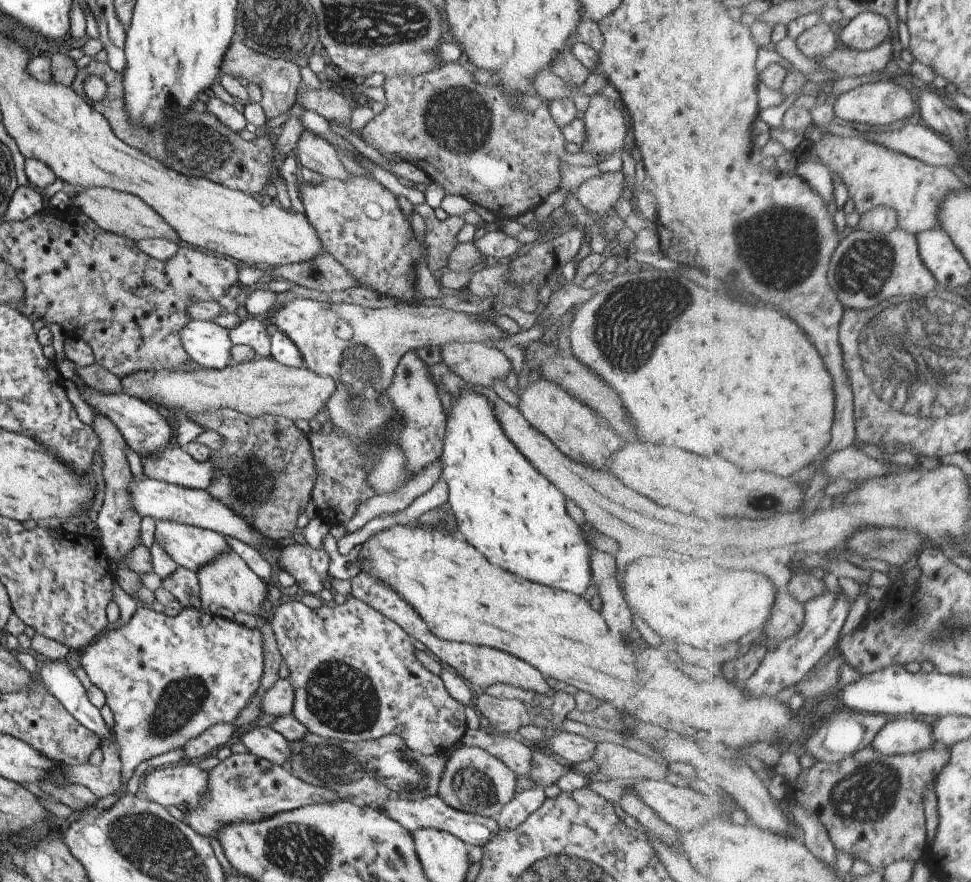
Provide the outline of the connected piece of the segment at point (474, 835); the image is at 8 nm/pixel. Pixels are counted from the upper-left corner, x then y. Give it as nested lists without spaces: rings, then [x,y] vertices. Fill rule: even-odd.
[[[425,796],[421,800],[385,800],[377,808],[379,808],[380,813],[383,812],[389,820],[399,824],[407,832],[414,832],[419,828],[446,831],[458,840],[461,840],[469,848],[483,846],[483,844],[486,844],[495,836],[495,832],[500,830],[497,824],[495,824],[494,818],[481,817],[480,815],[454,810],[437,796]]]

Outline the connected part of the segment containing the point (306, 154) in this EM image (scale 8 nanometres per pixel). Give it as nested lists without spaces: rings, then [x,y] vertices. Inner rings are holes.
[[[304,129],[299,134],[292,153],[300,166],[317,172],[327,179],[349,180],[351,173],[346,170],[338,159],[336,150],[311,132]]]

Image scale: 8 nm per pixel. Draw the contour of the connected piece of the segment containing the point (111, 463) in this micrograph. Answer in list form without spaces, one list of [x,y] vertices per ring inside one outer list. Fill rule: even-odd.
[[[94,412],[93,426],[92,430],[97,434],[99,438],[99,454],[101,454],[101,462],[103,463],[102,474],[103,474],[103,499],[101,500],[101,508],[97,512],[97,516],[93,523],[92,527],[96,527],[101,536],[99,538],[99,545],[102,547],[102,550],[105,552],[105,555],[108,558],[111,558],[117,566],[115,566],[115,579],[117,584],[121,586],[121,590],[135,599],[137,590],[141,586],[139,582],[139,576],[129,570],[121,560],[131,552],[131,546],[135,548],[141,544],[139,542],[139,524],[141,518],[137,516],[137,512],[133,510],[131,506],[131,496],[129,496],[129,482],[131,482],[131,474],[127,460],[125,460],[125,442],[122,438],[119,430],[115,428],[103,414],[99,412]]]

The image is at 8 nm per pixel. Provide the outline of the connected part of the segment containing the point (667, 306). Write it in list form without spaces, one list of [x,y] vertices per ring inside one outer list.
[[[651,267],[650,270],[643,270],[636,274],[626,272],[620,276],[616,275],[605,282],[600,292],[591,296],[576,310],[573,321],[570,322],[568,338],[572,356],[579,364],[589,368],[597,378],[601,378],[613,390],[613,394],[617,394],[617,400],[621,402],[625,416],[631,422],[633,432],[637,434],[639,440],[643,439],[646,443],[677,446],[699,456],[719,454],[723,458],[731,458],[731,462],[739,464],[743,470],[757,471],[757,468],[761,468],[777,476],[795,477],[799,470],[803,470],[805,466],[813,464],[817,458],[821,457],[823,450],[831,442],[831,426],[835,422],[833,376],[829,374],[825,366],[826,361],[805,330],[775,308],[739,302],[731,298],[727,292],[697,288],[677,272],[669,272],[669,270],[663,272],[663,270],[653,270]]]

